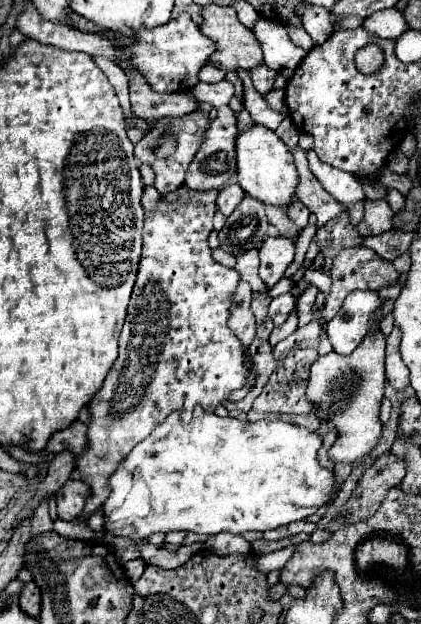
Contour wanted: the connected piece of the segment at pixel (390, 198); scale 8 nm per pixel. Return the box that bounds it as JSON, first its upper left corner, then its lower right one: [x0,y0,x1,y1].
[387,189,405,213]

